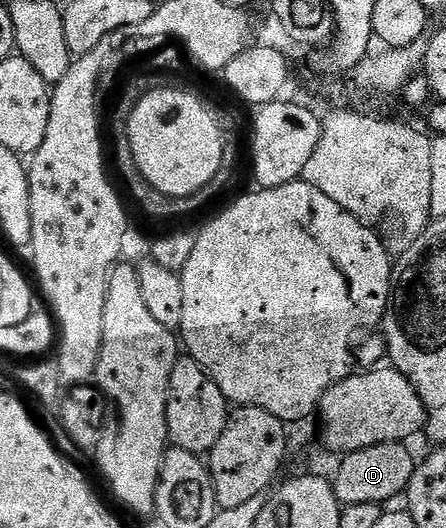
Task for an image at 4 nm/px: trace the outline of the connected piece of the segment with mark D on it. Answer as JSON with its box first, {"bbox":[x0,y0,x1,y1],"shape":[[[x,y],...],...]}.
{"bbox":[331,443,415,505],"shape":[[[384,443],[367,449],[350,451],[344,456],[345,459],[337,467],[337,476],[332,476],[331,482],[333,492],[342,505],[367,505],[368,503],[388,504],[388,499],[404,496],[405,490],[409,488],[409,482],[415,470],[415,458],[408,451],[405,443]]]}

